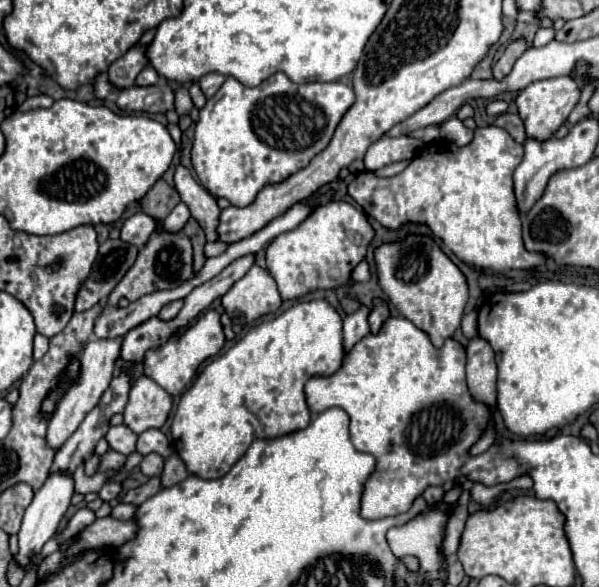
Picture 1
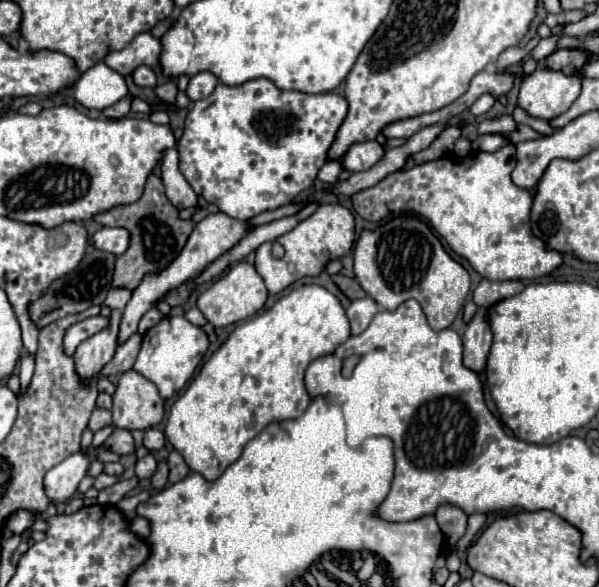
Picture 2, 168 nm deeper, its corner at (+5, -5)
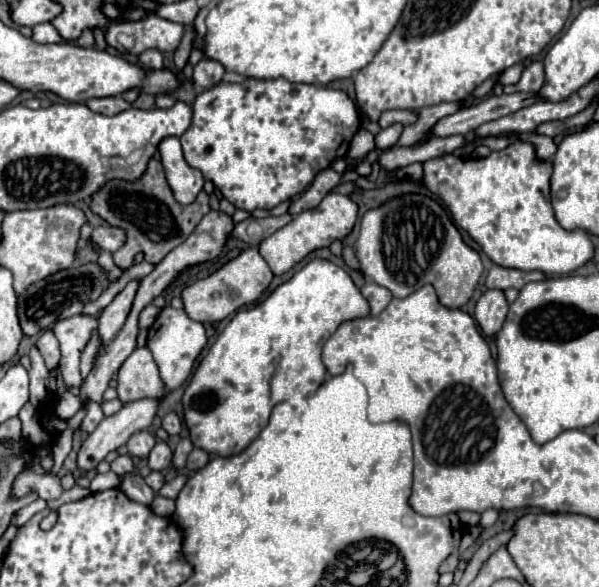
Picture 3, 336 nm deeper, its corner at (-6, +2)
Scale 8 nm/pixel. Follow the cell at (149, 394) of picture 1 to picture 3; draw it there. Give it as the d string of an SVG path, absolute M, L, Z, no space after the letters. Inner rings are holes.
M135 348L133 354L123 362L123 366L119 368L117 392L123 404L141 398L165 398L165 384L159 376L159 368L149 348Z

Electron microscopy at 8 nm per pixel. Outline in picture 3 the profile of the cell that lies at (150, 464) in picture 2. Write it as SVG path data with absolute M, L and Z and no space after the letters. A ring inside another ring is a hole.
M157 442L149 454L149 468L151 470L165 470L171 464L171 450L165 442Z

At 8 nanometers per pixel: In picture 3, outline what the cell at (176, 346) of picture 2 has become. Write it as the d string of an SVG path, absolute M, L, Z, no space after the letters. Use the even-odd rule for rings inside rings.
M165 306L161 310L155 324L149 328L147 348L151 350L155 364L159 366L163 382L169 384L169 390L179 388L189 378L193 364L199 358L205 344L207 344L207 334L205 334L205 328L201 322L191 320L183 310L175 310L173 306Z

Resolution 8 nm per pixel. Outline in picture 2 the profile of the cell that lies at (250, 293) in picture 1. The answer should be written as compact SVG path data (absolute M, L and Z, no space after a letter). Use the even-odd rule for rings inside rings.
M238 261L236 265L230 267L230 271L226 275L216 279L204 293L198 295L196 307L202 311L202 315L206 317L208 323L212 323L214 327L226 327L226 325L252 317L258 309L264 307L266 297L268 297L266 285L264 285L262 277L256 273L254 265L250 265L246 261Z

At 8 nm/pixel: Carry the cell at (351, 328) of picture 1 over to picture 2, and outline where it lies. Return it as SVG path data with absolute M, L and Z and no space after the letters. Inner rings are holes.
M372 297L352 301L350 307L346 309L346 315L348 315L350 325L352 325L352 335L362 333L376 313L378 313L378 303Z

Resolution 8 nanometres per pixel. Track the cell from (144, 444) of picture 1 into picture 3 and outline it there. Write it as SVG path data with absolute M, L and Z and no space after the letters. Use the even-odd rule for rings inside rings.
M169 412L169 414L163 418L163 428L167 430L169 436L179 434L179 432L181 432L181 420L179 420L179 416L177 416L175 412Z

